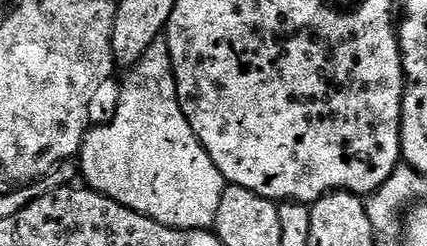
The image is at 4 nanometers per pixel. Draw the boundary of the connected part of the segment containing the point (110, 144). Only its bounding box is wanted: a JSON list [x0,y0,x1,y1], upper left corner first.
[78,36,226,230]

